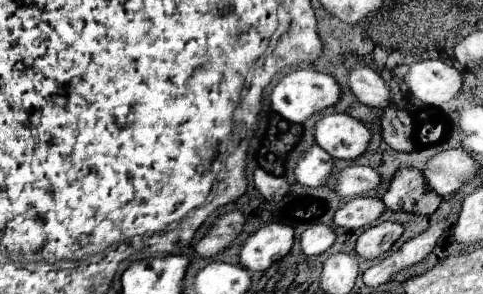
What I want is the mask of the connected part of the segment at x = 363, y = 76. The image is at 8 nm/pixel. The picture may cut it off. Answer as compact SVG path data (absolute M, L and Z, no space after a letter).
M358 67L350 71L348 85L352 93L360 99L360 103L368 107L386 109L392 103L392 91L388 83L370 67Z

